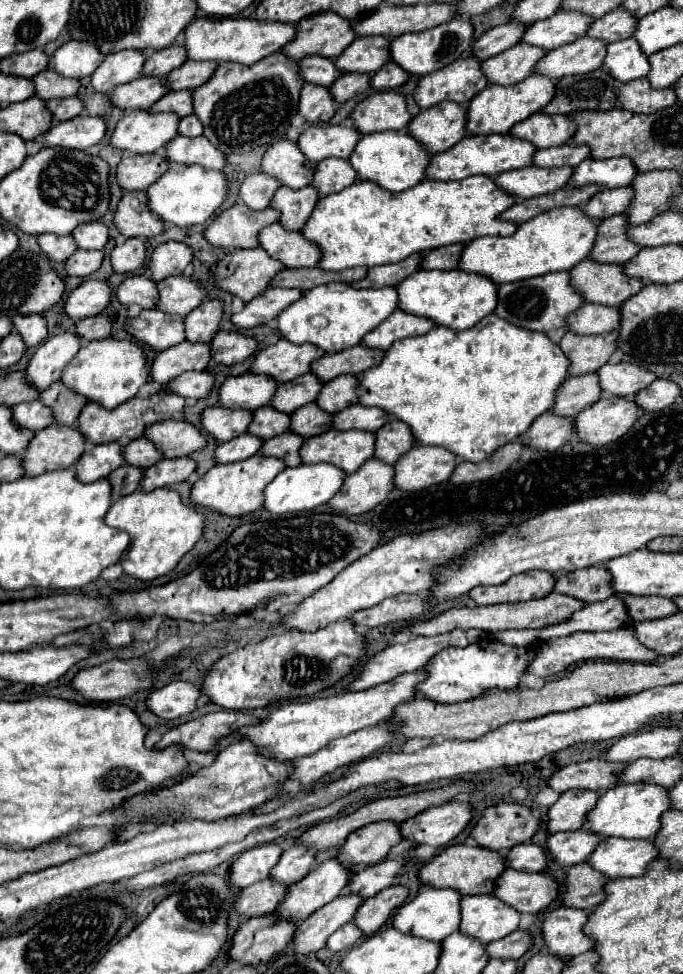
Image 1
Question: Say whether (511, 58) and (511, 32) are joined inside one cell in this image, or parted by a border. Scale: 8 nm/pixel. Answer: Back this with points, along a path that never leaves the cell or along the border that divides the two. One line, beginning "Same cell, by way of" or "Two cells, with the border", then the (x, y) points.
Two cells, with the border (481, 62), (494, 57), (494, 55), (499, 55), (502, 51), (510, 49), (510, 47), (520, 42)

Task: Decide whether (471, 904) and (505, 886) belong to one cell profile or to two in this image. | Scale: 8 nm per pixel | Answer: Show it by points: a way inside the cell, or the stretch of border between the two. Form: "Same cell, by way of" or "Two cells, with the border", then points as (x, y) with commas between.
Two cells, with the border (491, 894), (506, 905), (517, 909), (518, 913), (521, 914)

